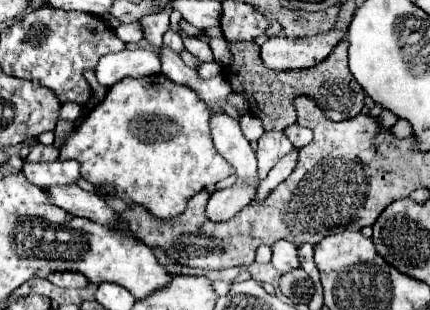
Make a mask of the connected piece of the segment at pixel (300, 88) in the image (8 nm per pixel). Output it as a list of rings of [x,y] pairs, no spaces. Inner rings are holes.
[[[346,38],[332,50],[332,54],[326,60],[322,60],[314,68],[304,68],[304,70],[282,70],[282,72],[276,70],[274,72],[274,70],[266,68],[262,64],[262,60],[260,60],[260,48],[258,48],[256,42],[232,42],[230,44],[230,52],[234,56],[234,62],[230,66],[224,66],[222,74],[232,84],[232,90],[238,92],[238,94],[242,94],[248,100],[250,114],[256,116],[264,124],[264,130],[284,130],[288,124],[296,122],[296,112],[292,108],[292,100],[296,96],[308,96],[308,98],[312,98],[318,104],[318,108],[324,110],[326,118],[330,118],[330,120],[348,120],[348,118],[354,118],[354,116],[360,114],[360,110],[364,106],[366,94],[364,94],[362,86],[358,86],[358,82],[354,80],[354,76],[348,70],[348,42],[346,42]]]

